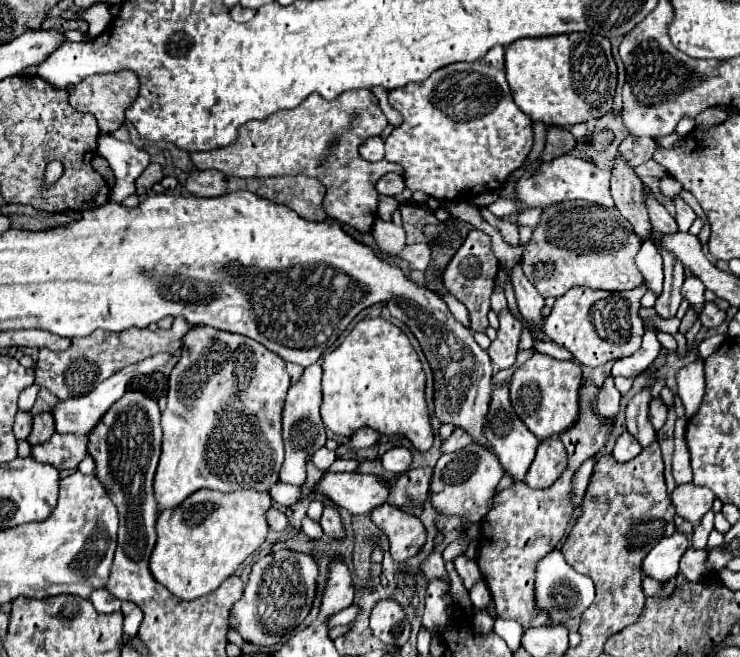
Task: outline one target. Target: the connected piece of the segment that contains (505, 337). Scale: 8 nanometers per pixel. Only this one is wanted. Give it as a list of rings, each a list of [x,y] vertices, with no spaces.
[[[508,310],[502,312],[498,338],[488,348],[488,354],[492,358],[492,364],[496,364],[496,370],[506,370],[514,366],[520,332],[522,332],[522,324]]]

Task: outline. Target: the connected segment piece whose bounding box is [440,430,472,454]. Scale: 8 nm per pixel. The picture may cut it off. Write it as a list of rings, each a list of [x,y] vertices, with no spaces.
[[[454,430],[454,432],[452,432],[452,436],[450,436],[450,438],[442,444],[440,454],[450,454],[450,452],[456,452],[456,450],[460,450],[460,448],[468,446],[468,444],[472,444],[470,436],[466,436],[466,432],[458,432],[458,430]]]

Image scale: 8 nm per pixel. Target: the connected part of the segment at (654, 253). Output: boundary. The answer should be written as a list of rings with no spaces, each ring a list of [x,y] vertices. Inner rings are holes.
[[[645,240],[636,254],[636,268],[644,276],[646,288],[660,296],[664,282],[663,259],[650,240]]]

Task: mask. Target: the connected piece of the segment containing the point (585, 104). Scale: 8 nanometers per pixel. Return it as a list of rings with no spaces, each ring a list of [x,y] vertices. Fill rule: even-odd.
[[[592,32],[516,40],[506,46],[506,80],[516,106],[532,120],[566,128],[600,118],[612,108],[616,90],[610,40]]]

